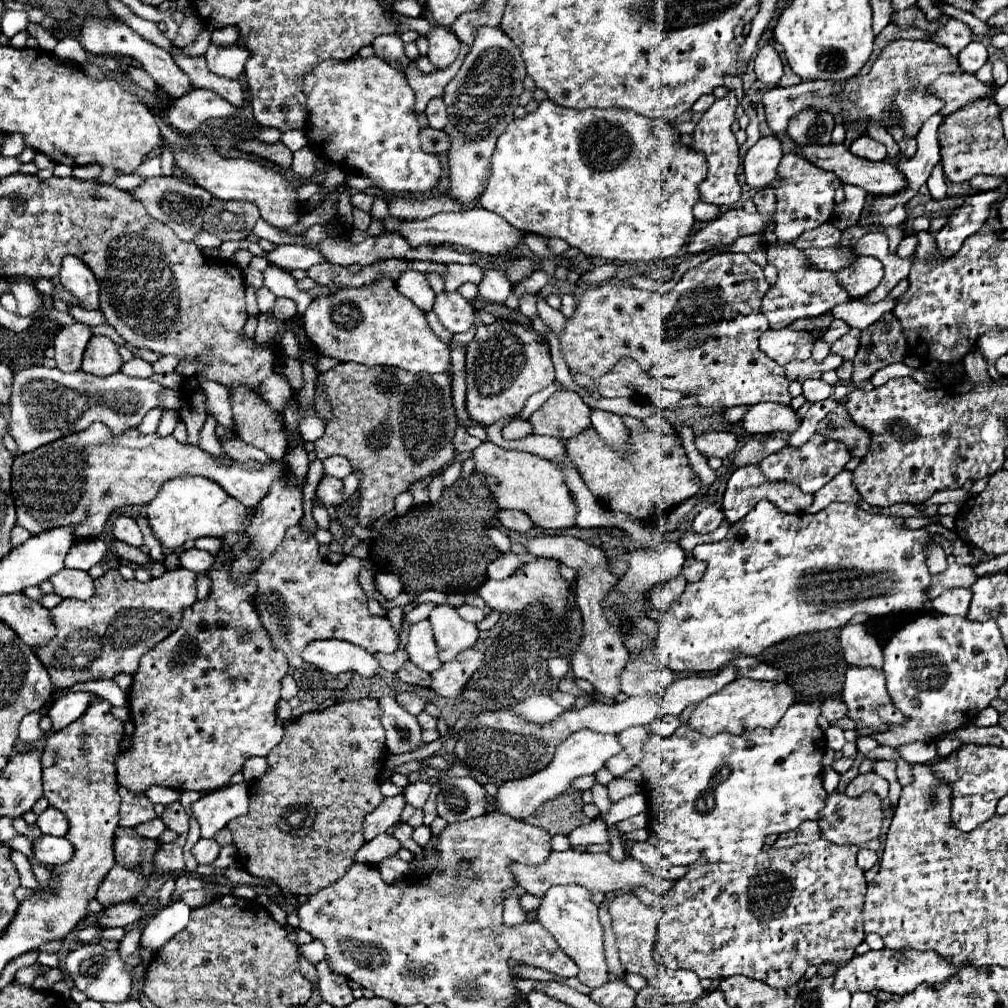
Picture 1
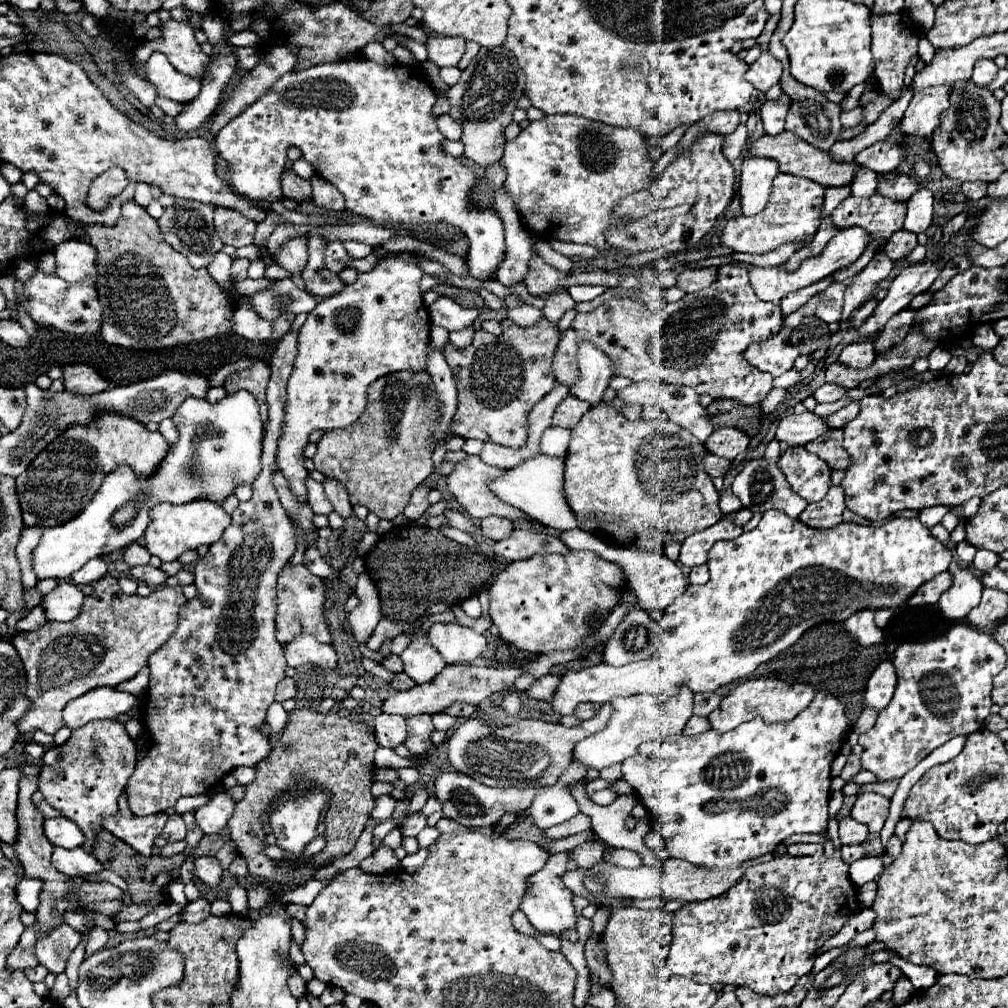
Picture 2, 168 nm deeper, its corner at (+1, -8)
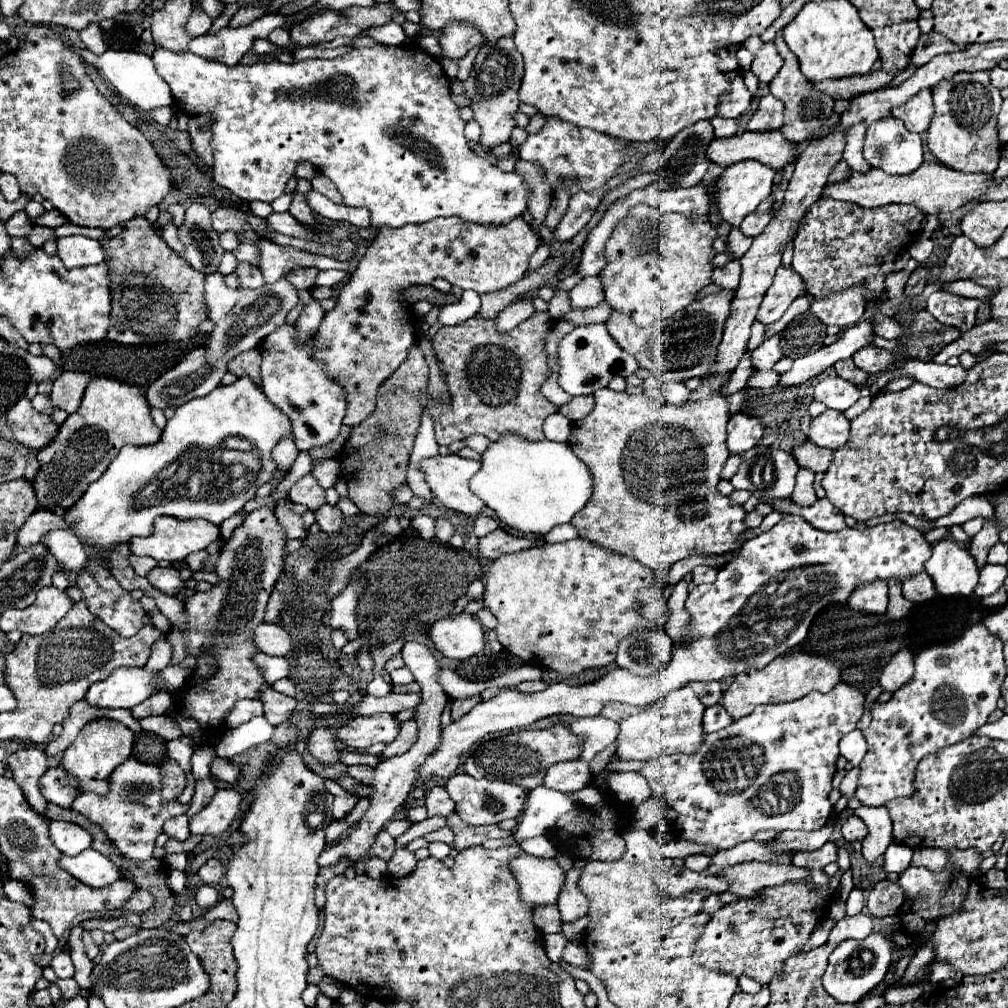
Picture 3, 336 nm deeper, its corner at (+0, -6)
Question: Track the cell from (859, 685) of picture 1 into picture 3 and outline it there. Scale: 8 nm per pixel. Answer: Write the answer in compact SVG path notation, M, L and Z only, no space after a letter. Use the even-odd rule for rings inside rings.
M905 647L897 655L893 655L889 665L883 669L879 683L883 685L885 691L897 691L911 677L913 677L913 651Z

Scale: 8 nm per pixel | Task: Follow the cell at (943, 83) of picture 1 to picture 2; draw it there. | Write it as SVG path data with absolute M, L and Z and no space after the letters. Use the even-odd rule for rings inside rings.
M932 85L914 93L902 119L902 131L906 135L930 137L940 123L940 115L950 107L950 93L950 85Z

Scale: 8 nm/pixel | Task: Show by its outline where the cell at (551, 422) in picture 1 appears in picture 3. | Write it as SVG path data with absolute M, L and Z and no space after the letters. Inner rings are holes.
M593 395L573 397L571 403L559 407L559 413L563 413L565 417L569 417L571 421L579 421L579 419L583 419L585 415L589 415L589 413L593 411L593 407L595 407L595 399L593 399Z

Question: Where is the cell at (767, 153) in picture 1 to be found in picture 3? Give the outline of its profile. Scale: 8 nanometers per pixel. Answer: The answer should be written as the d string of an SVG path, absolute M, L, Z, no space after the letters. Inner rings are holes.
M741 161L741 163L735 163L735 165L723 169L723 173L719 175L719 179L715 181L715 187L713 187L715 203L719 207L723 221L727 221L733 227L739 227L741 221L749 213L753 213L755 207L759 203L763 203L763 199L767 199L767 195L771 195L773 175L775 175L775 169L765 167L759 161Z

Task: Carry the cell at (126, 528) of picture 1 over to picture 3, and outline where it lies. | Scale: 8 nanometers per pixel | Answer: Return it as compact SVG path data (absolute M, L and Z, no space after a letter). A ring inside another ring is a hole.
M131 555L129 561L131 561L131 567L135 569L135 573L141 575L141 577L145 577L145 575L157 565L157 561L151 559L151 557L137 557L137 555Z

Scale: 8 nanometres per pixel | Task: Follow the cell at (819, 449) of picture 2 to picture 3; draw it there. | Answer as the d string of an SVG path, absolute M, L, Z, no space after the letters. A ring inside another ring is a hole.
M805 441L801 445L795 445L791 453L797 459L799 467L807 467L807 469L811 469L815 473L827 471L831 455L833 455L831 449L823 449L819 445L815 445L815 443L809 443L809 441Z

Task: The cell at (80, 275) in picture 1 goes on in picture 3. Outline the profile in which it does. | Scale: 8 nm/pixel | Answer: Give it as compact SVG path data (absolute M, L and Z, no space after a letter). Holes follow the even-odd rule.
M71 235L71 237L57 239L57 255L61 257L67 269L97 265L105 261L103 245L83 235Z

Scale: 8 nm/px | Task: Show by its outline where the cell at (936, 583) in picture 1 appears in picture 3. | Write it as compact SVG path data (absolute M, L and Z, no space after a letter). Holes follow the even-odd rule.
M927 573L911 575L903 581L903 595L909 601L923 603L923 601L929 601L929 599L935 597L935 585L933 585L933 581Z

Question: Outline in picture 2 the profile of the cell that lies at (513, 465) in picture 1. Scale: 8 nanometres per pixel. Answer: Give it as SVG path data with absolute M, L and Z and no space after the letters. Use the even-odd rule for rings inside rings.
M468 455L466 459L458 461L456 469L454 469L452 475L448 477L448 481L446 481L446 483L448 483L448 491L454 495L454 499L464 507L464 511L466 511L470 517L484 519L484 517L490 517L490 515L498 515L498 517L506 517L506 519L512 519L512 521L536 525L536 523L530 521L530 517L526 517L520 509L514 509L512 505L506 505L504 501L498 501L498 497L494 497L494 493L490 493L488 483L494 481L494 479L498 479L498 477L502 477L502 473L506 473L506 469L488 465L488 463L484 463L478 455Z

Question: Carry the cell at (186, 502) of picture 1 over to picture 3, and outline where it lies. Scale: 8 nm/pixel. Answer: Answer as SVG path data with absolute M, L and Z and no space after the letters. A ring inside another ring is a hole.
M157 517L153 523L153 535L149 537L135 537L129 539L129 549L133 555L149 555L155 561L169 561L177 563L183 561L189 553L205 549L209 543L219 539L219 527L205 519L191 519L191 521L181 521L175 517Z

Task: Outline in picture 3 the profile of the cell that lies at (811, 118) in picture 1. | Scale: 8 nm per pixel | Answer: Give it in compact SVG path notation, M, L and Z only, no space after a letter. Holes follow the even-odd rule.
M781 33L777 35L775 45L777 45L781 57L783 57L787 63L781 67L779 75L769 83L769 91L771 91L771 95L775 95L777 99L781 99L783 105L785 105L785 123L783 123L783 127L781 127L783 137L785 137L785 139L791 139L791 143L801 143L801 141L805 141L807 137L819 135L819 133L823 133L825 129L829 129L827 125L831 123L833 103L835 103L835 101L833 101L829 95L823 95L823 93L819 93L819 91L811 89L811 83L809 83L809 81L803 77L803 73L799 71L799 63L797 63L797 59L795 59L795 55L793 55L793 53L789 51L789 47L783 43Z

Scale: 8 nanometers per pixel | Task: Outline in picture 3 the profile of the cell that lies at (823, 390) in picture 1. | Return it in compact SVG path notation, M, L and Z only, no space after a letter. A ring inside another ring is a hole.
M825 377L815 385L815 399L825 403L829 409L847 411L847 407L859 401L859 391L861 389L851 381L845 381L841 377Z

